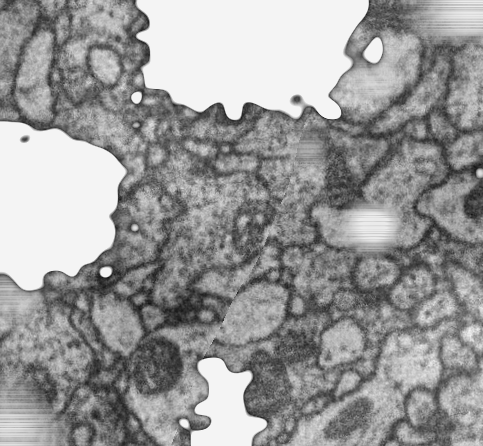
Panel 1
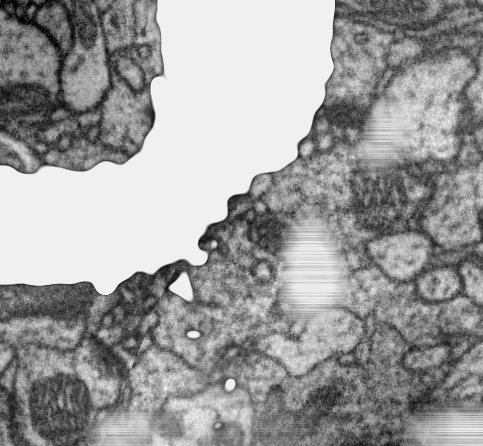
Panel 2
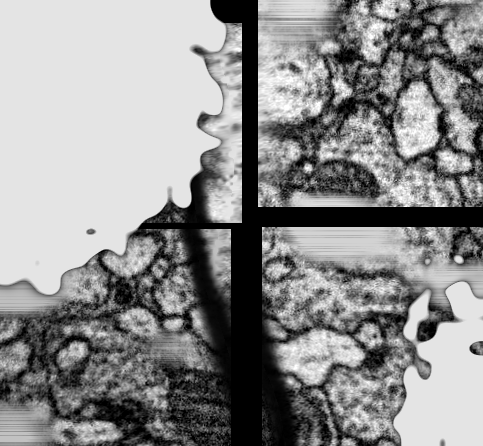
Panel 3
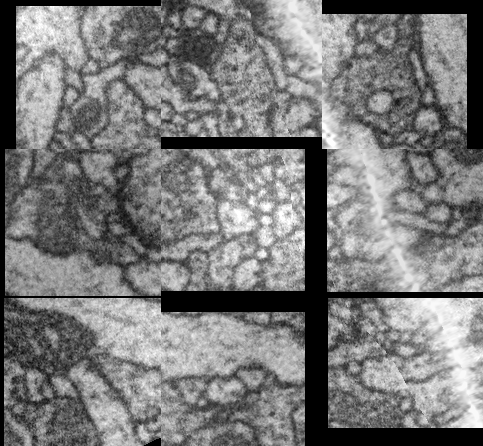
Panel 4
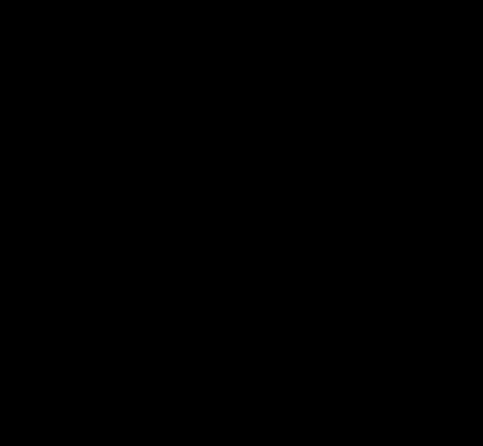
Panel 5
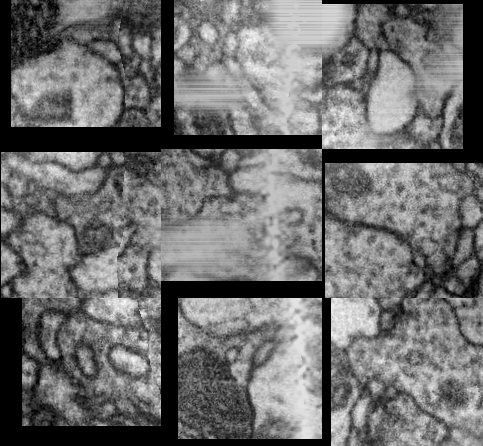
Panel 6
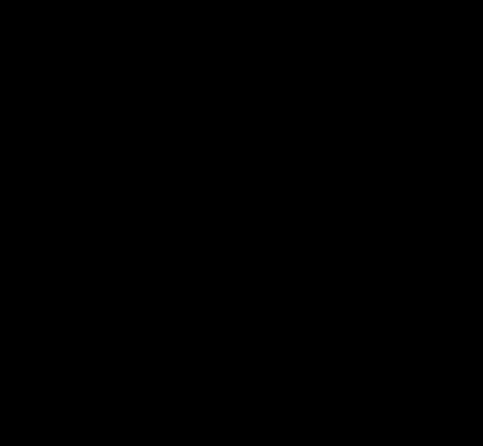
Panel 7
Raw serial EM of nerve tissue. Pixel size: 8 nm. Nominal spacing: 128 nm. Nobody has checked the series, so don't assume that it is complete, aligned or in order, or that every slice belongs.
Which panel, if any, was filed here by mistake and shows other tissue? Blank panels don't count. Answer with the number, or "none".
4

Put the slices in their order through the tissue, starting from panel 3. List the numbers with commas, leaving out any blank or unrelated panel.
3, 6, 1, 2

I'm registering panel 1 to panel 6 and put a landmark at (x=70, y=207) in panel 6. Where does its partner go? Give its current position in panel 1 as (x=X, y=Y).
(x=362, y=160)

